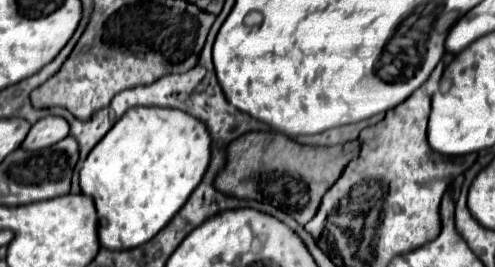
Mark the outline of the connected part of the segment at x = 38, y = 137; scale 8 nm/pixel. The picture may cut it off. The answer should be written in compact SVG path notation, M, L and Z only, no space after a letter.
M46 116L42 120L38 120L32 130L28 132L26 140L22 142L24 150L42 150L52 146L54 142L60 142L62 138L66 138L70 132L70 126L64 118L60 116Z

